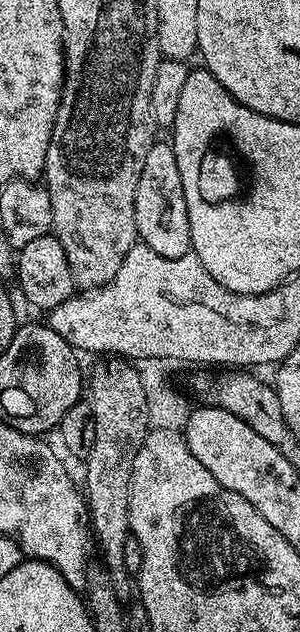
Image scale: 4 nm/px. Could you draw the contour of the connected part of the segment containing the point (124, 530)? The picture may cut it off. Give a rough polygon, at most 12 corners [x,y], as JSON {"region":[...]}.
{"region":[[131,360],[88,375],[96,442],[84,498],[101,562],[126,597],[132,461],[150,427]]}

